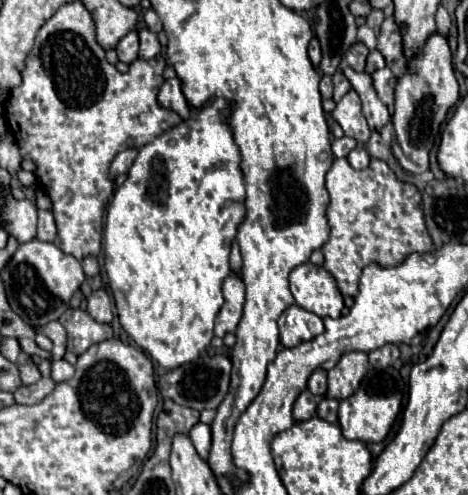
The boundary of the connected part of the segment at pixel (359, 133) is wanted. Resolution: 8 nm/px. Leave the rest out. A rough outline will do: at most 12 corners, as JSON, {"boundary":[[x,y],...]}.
{"boundary":[[349,90],[333,110],[345,136],[369,140],[361,100]]}

